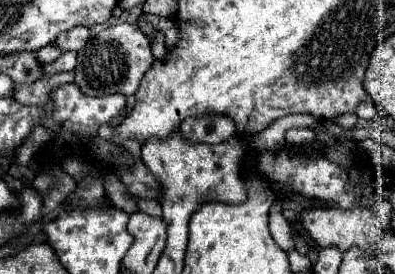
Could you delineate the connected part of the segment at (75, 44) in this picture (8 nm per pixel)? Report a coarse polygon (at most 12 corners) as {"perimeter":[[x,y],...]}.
{"perimeter":[[89,27],[59,33],[55,45],[65,53],[79,51],[91,37]]}

